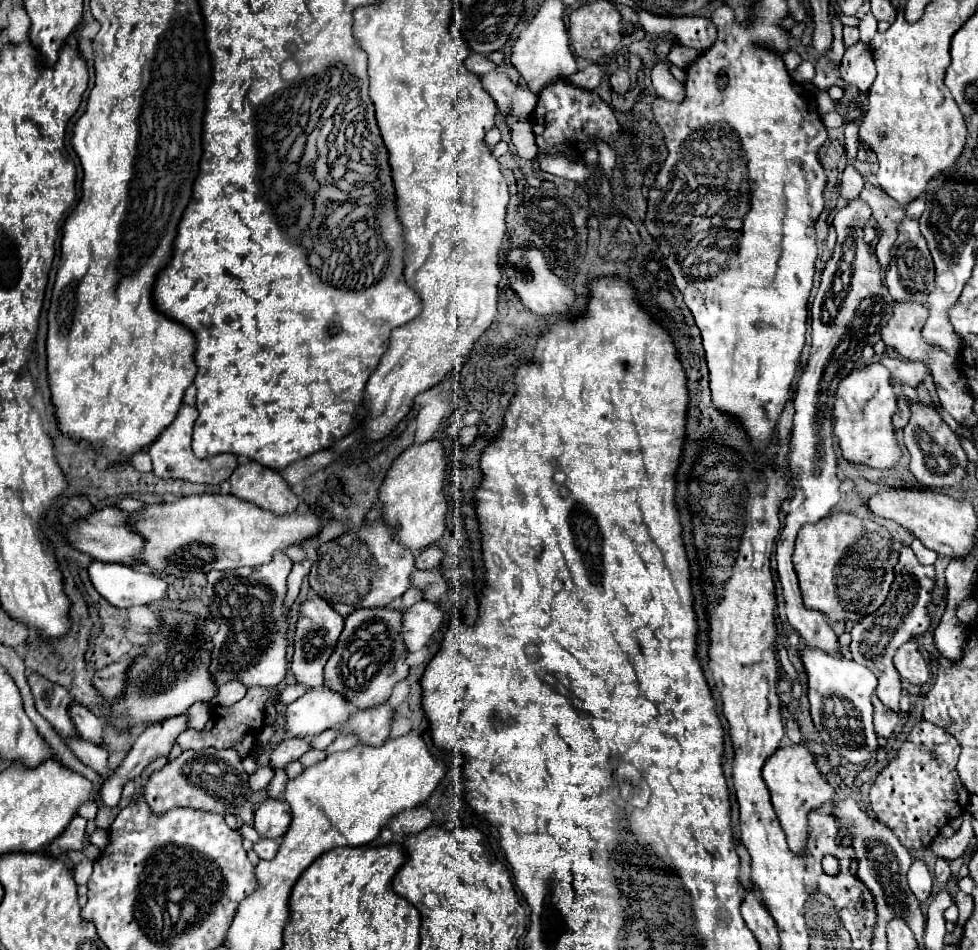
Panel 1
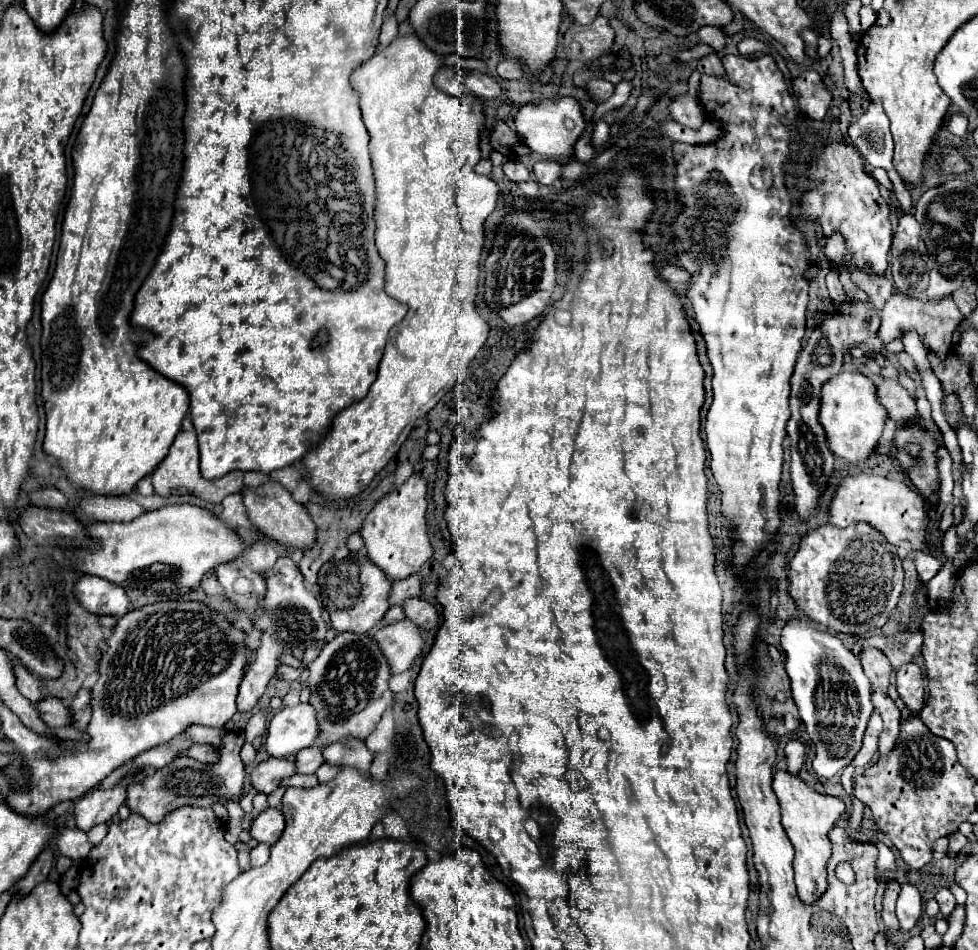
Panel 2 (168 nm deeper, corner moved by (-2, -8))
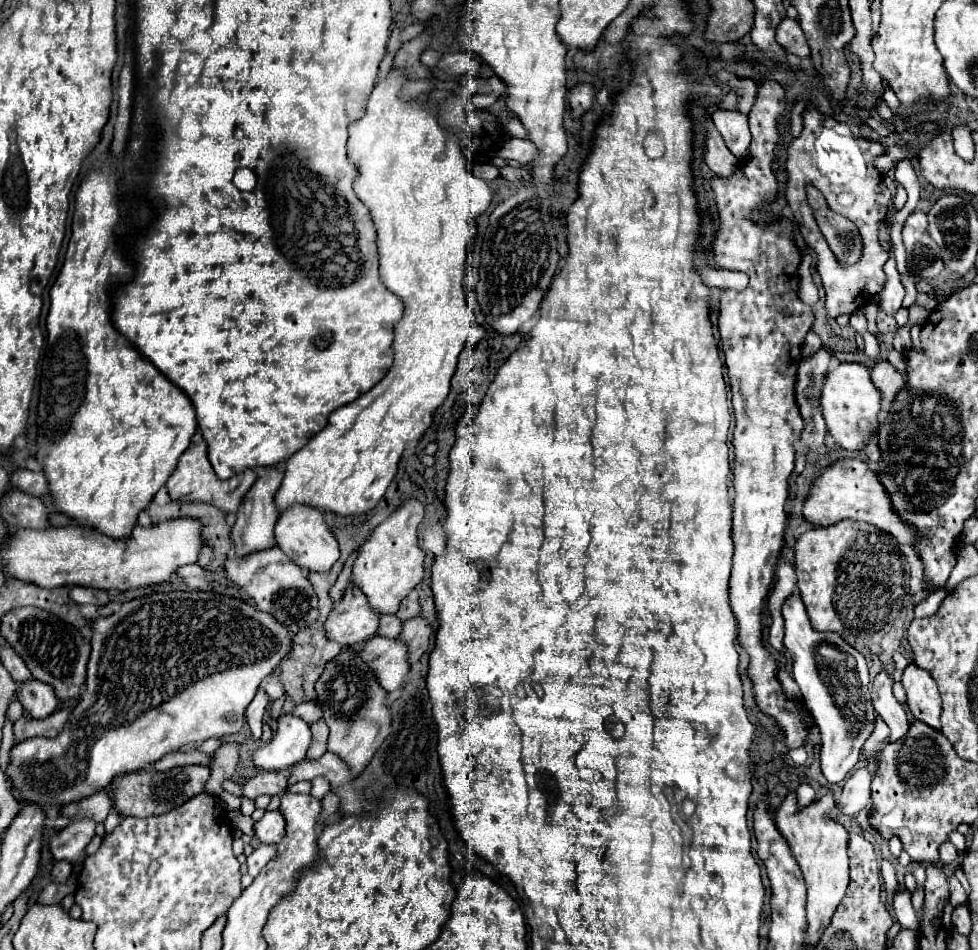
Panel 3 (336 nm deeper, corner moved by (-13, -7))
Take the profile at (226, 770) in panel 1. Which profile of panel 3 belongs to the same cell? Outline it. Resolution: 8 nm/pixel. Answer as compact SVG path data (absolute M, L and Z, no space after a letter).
M188 765L188 767L176 767L164 773L146 769L146 771L134 771L134 775L122 775L122 779L114 779L110 783L110 799L112 807L122 817L150 817L150 815L162 815L170 811L172 807L182 805L186 799L204 793L204 785L210 777L208 767L202 765Z

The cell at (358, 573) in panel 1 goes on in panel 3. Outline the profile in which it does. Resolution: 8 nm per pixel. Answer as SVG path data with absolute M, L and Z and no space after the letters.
M348 587L342 601L334 605L324 621L324 631L328 639L334 639L342 647L352 647L376 633L378 619L380 615L370 609L366 595L356 587Z

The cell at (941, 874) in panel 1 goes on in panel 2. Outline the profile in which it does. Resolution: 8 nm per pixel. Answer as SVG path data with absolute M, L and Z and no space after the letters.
M941 888L941 890L935 894L935 900L939 902L941 914L943 914L945 918L947 918L947 916L953 912L953 908L957 906L957 902L955 902L955 898L953 898L953 894L951 894L949 888Z

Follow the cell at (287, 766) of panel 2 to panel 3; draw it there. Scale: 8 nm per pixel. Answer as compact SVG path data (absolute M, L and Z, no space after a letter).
M260 771L254 779L246 781L242 785L242 797L254 801L258 795L268 793L268 795L282 795L286 791L286 771Z

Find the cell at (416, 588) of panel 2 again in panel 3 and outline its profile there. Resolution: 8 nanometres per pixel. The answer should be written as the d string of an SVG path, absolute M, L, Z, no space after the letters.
M406 597L398 609L398 619L406 621L412 617L418 617L418 613L420 613L420 603L416 601L416 597Z

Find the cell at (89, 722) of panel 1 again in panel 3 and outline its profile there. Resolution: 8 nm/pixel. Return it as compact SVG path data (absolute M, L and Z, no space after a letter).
M36 679L20 683L20 687L16 691L16 697L22 703L24 711L28 711L36 719L48 717L60 705L58 697L54 695L54 689L46 683L42 683L42 681L36 681Z

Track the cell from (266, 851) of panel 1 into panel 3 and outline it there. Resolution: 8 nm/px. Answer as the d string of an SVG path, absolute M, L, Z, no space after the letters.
M258 845L256 849L254 849L254 853L248 857L248 861L246 861L246 865L248 865L248 873L252 875L252 877L256 877L260 871L262 871L262 867L268 863L268 861L272 861L274 859L274 855L276 855L276 845Z

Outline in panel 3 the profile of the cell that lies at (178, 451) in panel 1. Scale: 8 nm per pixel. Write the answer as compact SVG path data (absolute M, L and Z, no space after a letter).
M198 443L198 445L190 445L180 461L178 461L178 467L174 471L174 475L168 479L166 487L168 487L168 493L174 501L198 501L198 503L210 503L212 507L218 507L220 511L224 513L236 513L238 507L240 507L240 501L242 497L246 495L246 491L254 485L256 481L256 473L254 469L246 469L234 477L230 477L228 481L220 481L208 461L208 451L206 451L206 443Z

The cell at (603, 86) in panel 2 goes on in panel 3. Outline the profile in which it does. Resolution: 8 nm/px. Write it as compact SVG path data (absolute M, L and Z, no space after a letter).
M586 83L572 87L568 93L568 105L570 105L572 117L580 117L584 111L588 111L588 107L594 101L594 95L596 95L596 89Z

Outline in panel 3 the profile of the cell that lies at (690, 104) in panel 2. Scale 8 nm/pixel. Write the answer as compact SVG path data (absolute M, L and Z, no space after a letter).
M706 119L708 125L708 137L706 137L706 165L710 167L710 171L718 177L730 177L736 171L736 157L728 151L722 135L716 131L712 119Z

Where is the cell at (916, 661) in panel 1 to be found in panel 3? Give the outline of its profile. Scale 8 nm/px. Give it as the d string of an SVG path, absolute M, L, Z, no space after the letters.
M910 663L904 669L902 685L906 689L906 697L908 697L906 703L912 715L918 721L938 729L940 727L940 695L930 673Z

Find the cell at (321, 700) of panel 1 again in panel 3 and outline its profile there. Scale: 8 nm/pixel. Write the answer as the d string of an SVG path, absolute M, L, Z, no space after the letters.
M282 715L268 745L260 747L252 761L260 771L286 771L306 757L312 731L306 721L296 715Z

